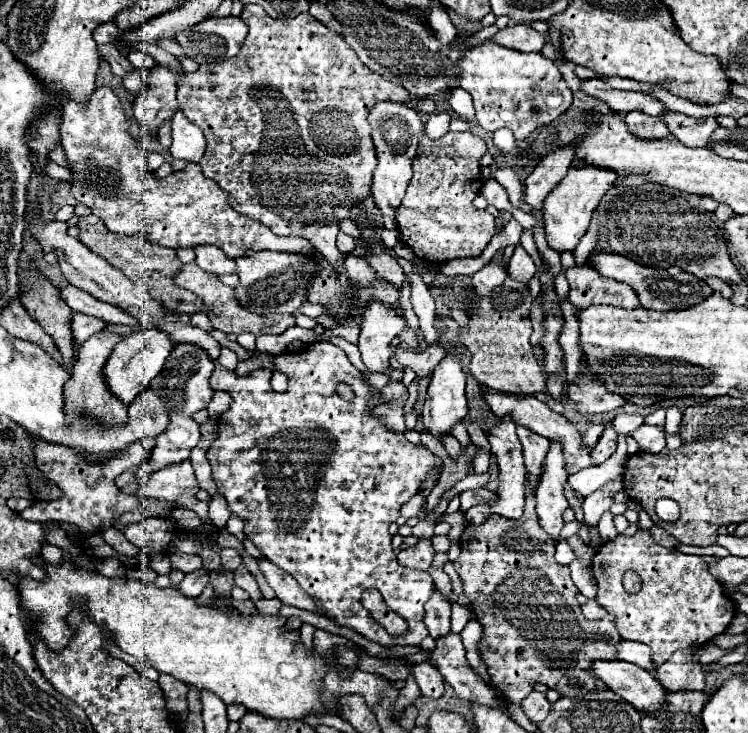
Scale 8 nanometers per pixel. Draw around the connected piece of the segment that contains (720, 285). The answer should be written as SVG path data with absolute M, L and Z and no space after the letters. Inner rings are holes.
M706 278L706 282L708 282L708 286L710 286L714 292L724 294L724 298L732 296L732 288L730 288L724 280L720 280L720 278Z

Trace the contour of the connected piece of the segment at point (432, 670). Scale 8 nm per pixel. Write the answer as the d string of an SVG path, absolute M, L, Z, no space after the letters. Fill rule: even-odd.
M422 662L414 666L414 678L420 686L420 692L430 698L440 698L444 694L444 678L436 666L430 662Z

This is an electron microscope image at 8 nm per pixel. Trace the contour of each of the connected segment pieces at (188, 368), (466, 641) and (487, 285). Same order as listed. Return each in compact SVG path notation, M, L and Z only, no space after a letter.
M178 344L176 350L172 352L172 358L168 358L168 364L164 364L162 374L158 374L154 378L154 392L162 398L168 416L170 416L170 424L168 428L156 438L156 448L152 452L150 462L140 466L138 478L148 480L148 476L168 464L174 462L182 462L190 458L190 450L200 442L202 434L200 434L200 424L196 420L192 420L192 416L206 408L208 402L214 396L214 388L210 386L210 376L214 372L216 364L214 360L208 356L206 350L202 350L196 344Z
M472 618L472 620L468 621L460 635L464 648L466 648L468 664L470 664L476 672L480 672L480 676L482 676L484 680L488 680L488 676L486 676L486 666L480 664L480 652L478 652L478 640L482 638L482 626L480 626L480 622L478 622L476 618Z
M496 262L486 264L480 272L476 272L472 276L472 286L474 286L476 296L480 296L480 298L490 296L496 286L502 286L502 282L506 280L506 276L508 274L506 274L506 270L500 264L496 264Z

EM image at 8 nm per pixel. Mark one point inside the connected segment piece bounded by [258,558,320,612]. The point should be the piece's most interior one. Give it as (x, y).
(285, 586)

